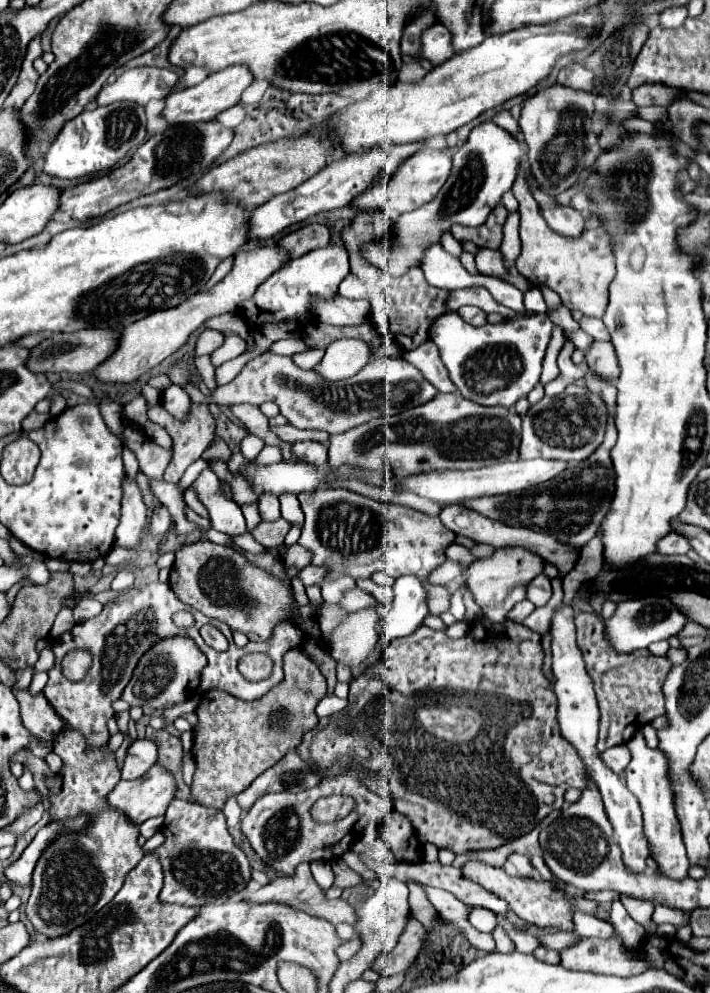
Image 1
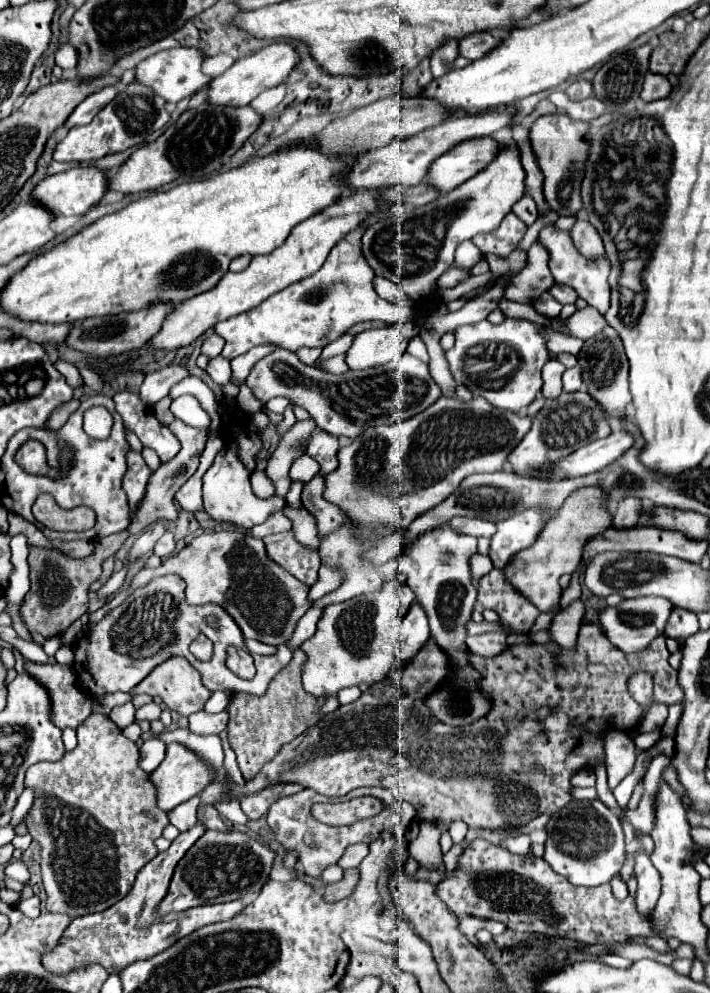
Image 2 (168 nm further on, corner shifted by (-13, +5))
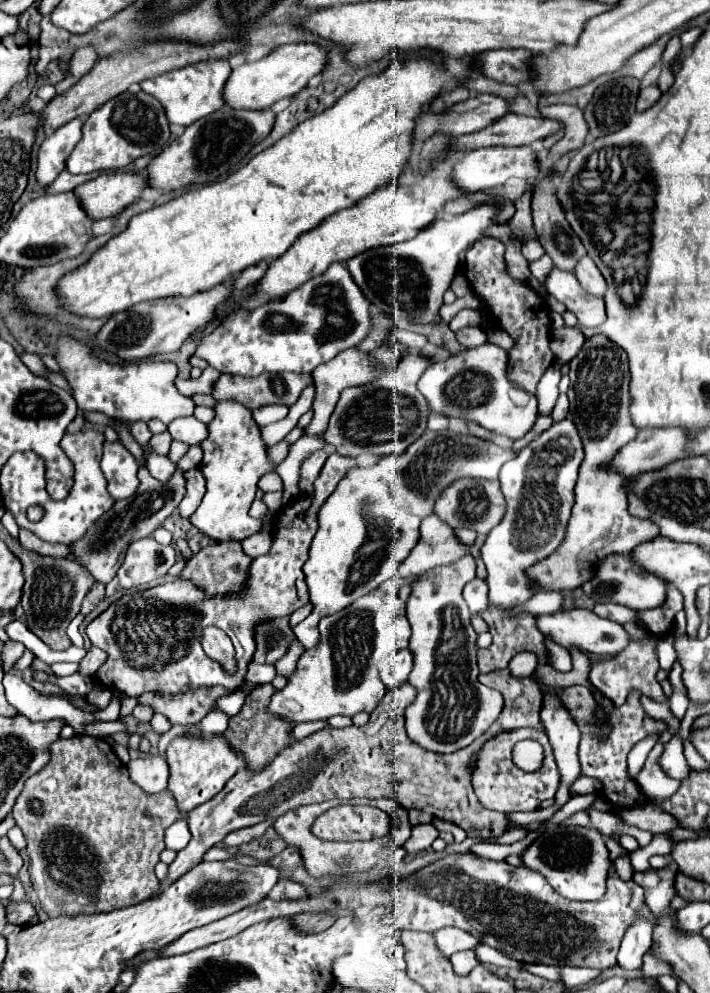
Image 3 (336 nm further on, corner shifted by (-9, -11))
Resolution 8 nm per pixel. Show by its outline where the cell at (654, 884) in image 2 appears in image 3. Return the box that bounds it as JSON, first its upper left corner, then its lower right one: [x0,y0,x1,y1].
[618,916,652,968]

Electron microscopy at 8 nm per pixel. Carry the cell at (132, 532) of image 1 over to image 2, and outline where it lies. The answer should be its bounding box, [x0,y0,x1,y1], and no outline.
[122,450,152,510]

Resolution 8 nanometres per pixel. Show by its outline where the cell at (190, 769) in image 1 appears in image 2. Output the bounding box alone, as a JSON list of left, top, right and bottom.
[168,796,200,832]

